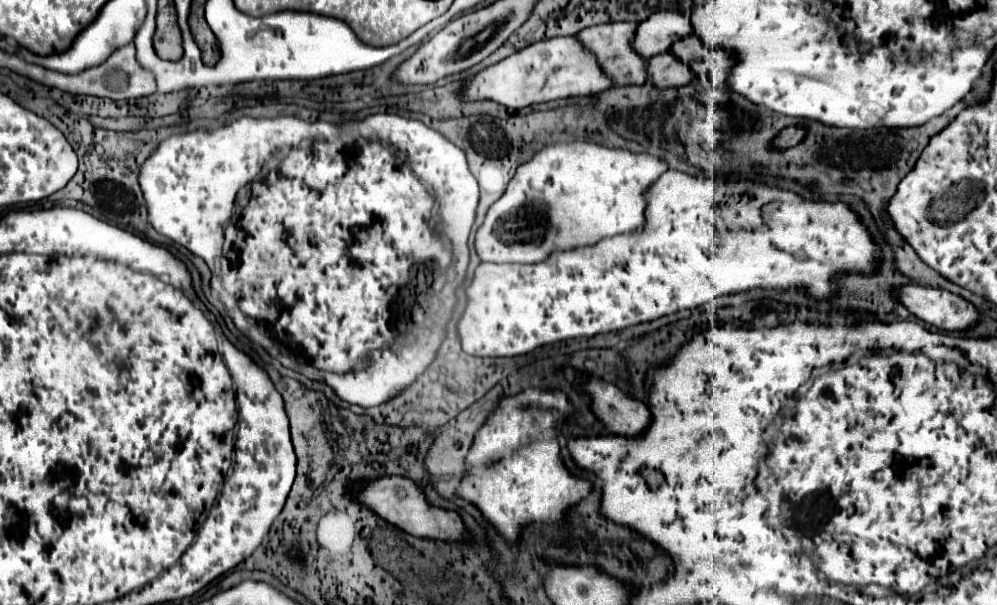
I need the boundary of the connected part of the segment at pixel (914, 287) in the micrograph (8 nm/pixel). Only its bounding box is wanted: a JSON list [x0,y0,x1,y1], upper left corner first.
[895,284,979,330]

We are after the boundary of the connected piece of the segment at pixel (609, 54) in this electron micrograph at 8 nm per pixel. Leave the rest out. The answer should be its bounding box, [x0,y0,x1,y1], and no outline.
[575,22,647,86]

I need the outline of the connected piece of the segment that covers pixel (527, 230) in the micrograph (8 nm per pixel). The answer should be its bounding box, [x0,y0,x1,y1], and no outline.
[475,142,667,264]

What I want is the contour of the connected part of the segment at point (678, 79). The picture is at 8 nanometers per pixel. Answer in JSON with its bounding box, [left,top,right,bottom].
[647,52,693,88]

